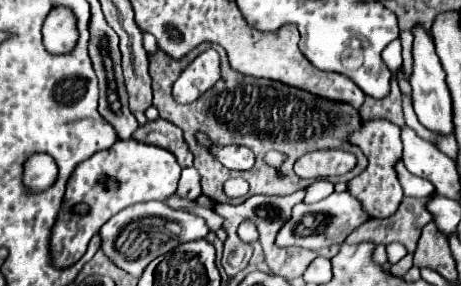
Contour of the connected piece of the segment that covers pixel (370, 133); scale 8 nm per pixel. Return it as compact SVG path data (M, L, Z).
M387 119L363 121L359 131L349 133L349 143L357 145L365 153L365 157L369 159L369 165L363 171L363 175L357 175L347 183L347 191L363 205L363 211L367 211L371 217L391 217L403 201L403 191L395 173L395 163L401 157L399 133L401 129Z

